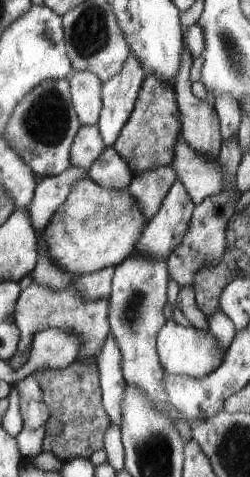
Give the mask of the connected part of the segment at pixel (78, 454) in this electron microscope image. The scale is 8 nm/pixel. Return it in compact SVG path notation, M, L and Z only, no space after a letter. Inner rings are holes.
M75 360L63 370L35 370L31 374L41 388L43 403L50 416L63 424L61 434L46 434L41 452L53 452L63 461L73 458L87 458L103 450L103 438L109 428L109 418L102 402L102 389L98 367L93 360Z

